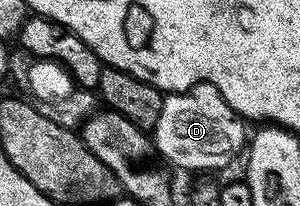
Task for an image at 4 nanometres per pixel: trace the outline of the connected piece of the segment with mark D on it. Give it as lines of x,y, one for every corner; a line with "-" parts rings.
197,83
189,91
165,95
159,125
151,132
157,153
166,164
174,163
185,171
217,171
225,167
237,154
242,154
247,143
246,120
236,115
223,101
219,89
210,83

